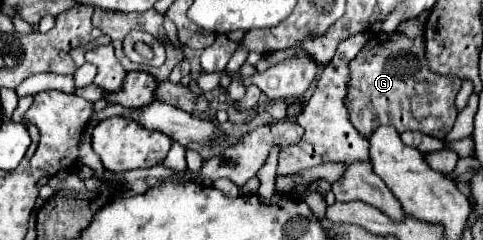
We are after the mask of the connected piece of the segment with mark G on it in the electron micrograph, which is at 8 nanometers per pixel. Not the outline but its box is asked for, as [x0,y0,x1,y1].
[344,32,460,140]

